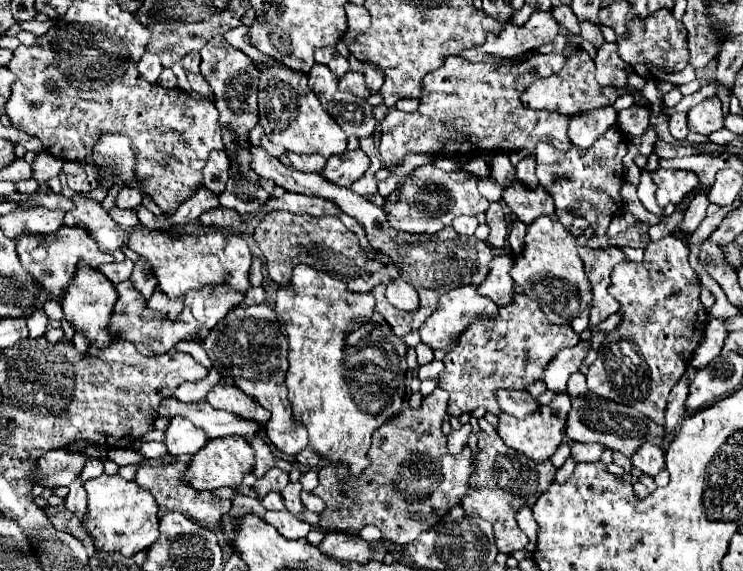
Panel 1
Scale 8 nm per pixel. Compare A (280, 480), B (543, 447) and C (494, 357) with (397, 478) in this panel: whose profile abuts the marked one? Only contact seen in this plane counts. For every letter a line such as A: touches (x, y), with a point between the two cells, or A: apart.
A: apart
B: apart
C: touches (448, 397)

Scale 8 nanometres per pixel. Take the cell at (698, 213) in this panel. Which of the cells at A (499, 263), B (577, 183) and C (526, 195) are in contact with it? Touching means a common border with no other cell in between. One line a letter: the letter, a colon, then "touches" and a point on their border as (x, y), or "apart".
A: apart
B: apart
C: apart

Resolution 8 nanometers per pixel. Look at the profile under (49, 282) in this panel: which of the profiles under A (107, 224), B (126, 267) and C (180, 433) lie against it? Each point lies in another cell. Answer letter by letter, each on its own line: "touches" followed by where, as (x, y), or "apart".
A: touches (92, 238)
B: touches (104, 263)
C: apart

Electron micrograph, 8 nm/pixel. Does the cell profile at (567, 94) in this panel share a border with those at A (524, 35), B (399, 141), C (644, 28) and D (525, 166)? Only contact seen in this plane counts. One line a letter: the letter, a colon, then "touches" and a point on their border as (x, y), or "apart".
A: apart
B: touches (539, 109)
C: apart
D: apart

